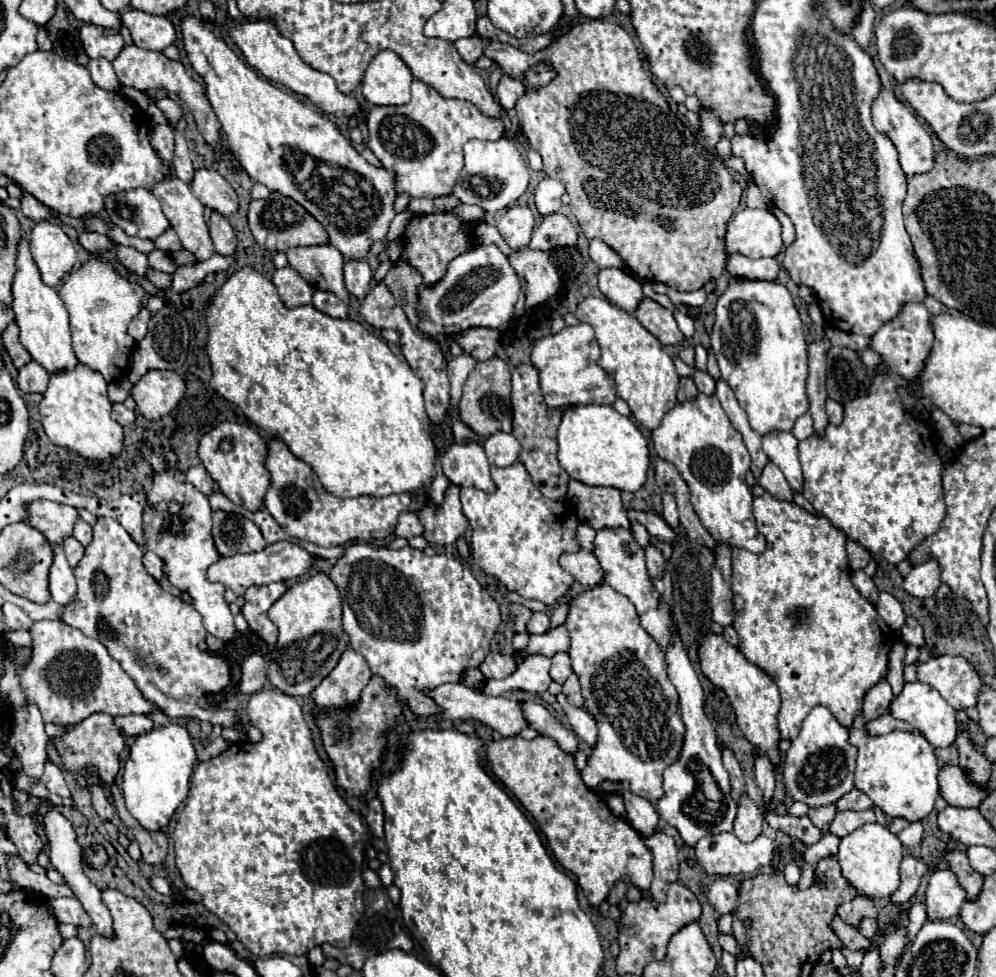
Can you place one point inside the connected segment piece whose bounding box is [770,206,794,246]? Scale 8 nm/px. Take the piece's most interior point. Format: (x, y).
(787, 229)

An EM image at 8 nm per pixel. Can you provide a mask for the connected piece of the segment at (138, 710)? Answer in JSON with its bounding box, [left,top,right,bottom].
[20,620,156,724]

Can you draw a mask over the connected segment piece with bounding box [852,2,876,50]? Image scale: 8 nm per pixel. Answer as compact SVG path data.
M864 2L864 8L862 8L862 14L860 14L860 24L854 26L852 30L852 36L854 40L860 44L860 48L868 50L868 44L870 44L870 38L874 34L874 8L870 2Z

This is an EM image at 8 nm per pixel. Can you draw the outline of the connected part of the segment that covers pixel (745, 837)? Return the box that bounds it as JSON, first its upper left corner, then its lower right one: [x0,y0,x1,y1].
[734,796,762,842]

